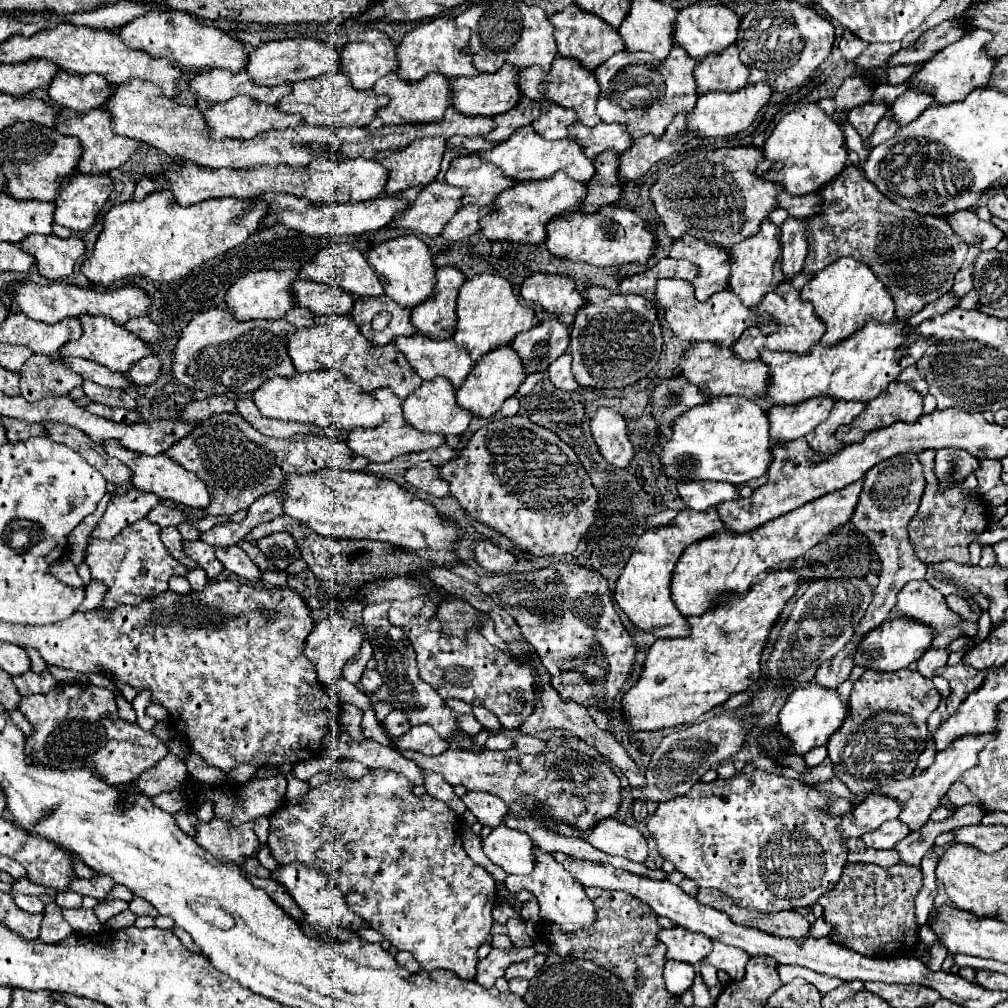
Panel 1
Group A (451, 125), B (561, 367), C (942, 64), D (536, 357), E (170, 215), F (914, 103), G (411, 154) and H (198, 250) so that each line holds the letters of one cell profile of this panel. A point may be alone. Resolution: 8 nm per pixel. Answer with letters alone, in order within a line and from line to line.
A
B
C
D
E H
F
G

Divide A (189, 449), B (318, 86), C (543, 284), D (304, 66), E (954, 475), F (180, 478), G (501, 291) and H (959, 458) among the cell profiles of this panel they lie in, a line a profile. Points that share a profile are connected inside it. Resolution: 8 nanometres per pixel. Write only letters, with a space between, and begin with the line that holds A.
A
B
C
D
E H
F
G

